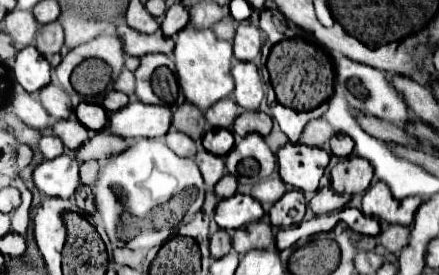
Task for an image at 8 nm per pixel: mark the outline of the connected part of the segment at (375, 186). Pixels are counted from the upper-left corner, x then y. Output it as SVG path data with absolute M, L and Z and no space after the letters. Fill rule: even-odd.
M373 182L363 196L361 212L365 216L377 218L377 220L387 222L387 224L409 226L413 222L413 216L415 216L417 208L421 206L421 202L423 200L419 196L405 198L405 200L393 200L387 184Z

